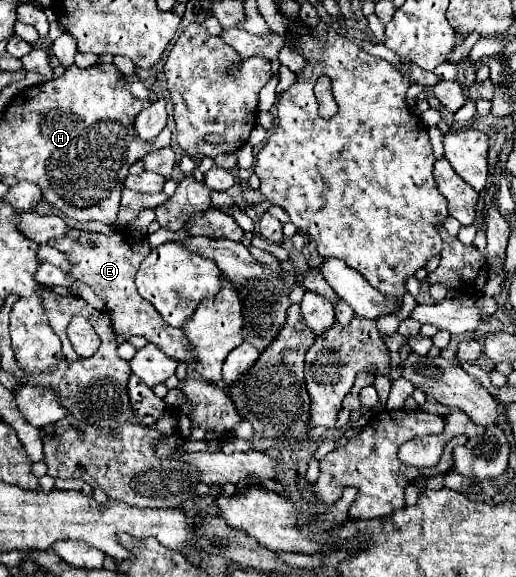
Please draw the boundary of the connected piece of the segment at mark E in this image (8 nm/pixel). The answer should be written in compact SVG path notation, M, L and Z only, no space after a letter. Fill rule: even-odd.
M90 233L90 237L93 240L92 245L82 245L72 237L52 239L50 245L56 247L58 251L62 251L70 261L74 261L74 269L70 271L70 275L74 279L90 285L106 301L106 307L112 311L110 319L112 319L112 329L116 335L120 335L120 333L124 333L128 337L142 335L150 343L158 345L164 353L168 353L168 357L178 359L194 369L196 367L196 353L192 349L192 343L184 335L184 331L164 323L162 317L152 307L152 303L144 301L136 291L134 275L138 273L138 267L144 261L144 257L148 257L148 253L150 253L148 241L146 239L132 241L132 247L130 247L124 241L122 233L114 233L110 237L106 237L103 233Z

